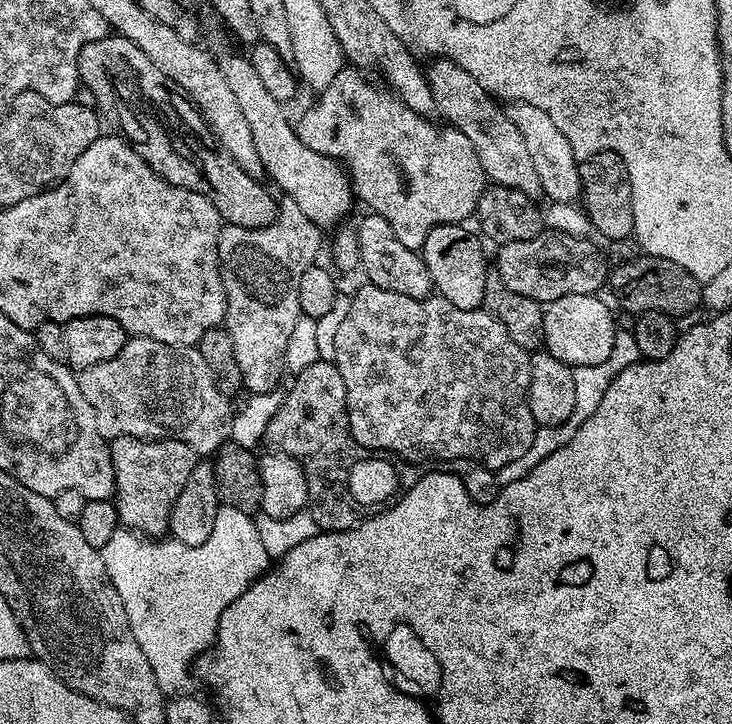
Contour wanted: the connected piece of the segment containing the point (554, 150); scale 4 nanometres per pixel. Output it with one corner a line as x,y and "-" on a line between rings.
511,103
506,109
506,114
514,122
516,128
522,133
526,147
529,148
530,158
533,159
534,170
538,173
541,193
550,199
566,204
576,201
581,197
583,188
579,165
573,153
573,141
568,140
565,129
560,128
551,121
550,114
538,106
529,104

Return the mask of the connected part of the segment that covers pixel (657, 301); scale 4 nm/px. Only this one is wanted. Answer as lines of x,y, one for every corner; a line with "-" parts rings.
639,254
633,260
620,264
611,269
610,289
616,295
616,300
631,314
658,310
667,316
681,318
687,312
701,307
701,281
694,278
694,274
687,272
682,266
670,262
666,258
658,258
647,254

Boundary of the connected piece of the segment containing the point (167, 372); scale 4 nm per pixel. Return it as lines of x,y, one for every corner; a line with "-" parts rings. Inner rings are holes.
131,337
107,362
98,366
79,369
78,379
82,398
90,402
94,410
94,422
98,422
98,434
111,442
120,436
133,436
139,440
177,440
186,442
201,457
211,457
220,447
229,443
232,434
234,404
214,382
206,358
199,347
179,348
166,346
166,342
154,342
154,338

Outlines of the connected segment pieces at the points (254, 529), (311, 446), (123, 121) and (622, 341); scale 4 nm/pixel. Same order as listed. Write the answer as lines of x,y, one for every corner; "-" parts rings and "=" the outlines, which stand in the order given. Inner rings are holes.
221,507
214,518
214,530
210,530
210,538
206,538
202,546
186,546
171,538
149,538
121,526
110,537
110,542
106,542
102,555
106,574
114,590
118,590
118,598
122,598
130,630
134,630
134,638
142,654
146,654
150,670
154,670
160,691
168,698
193,691
190,673
194,661
200,653
208,651
216,640
222,610
226,610
234,598
241,596
270,567
270,557
262,546
256,520
249,513
226,507
=
321,358
314,362
314,366
306,366
306,370
295,373
291,377
292,385
288,393
283,393
278,410
274,418
270,418
270,426
266,426
264,440
275,451
290,454
302,466
306,474
308,487
308,507
306,509
313,516
321,532
341,532
347,526
342,526
342,508
338,508
338,498
330,492
338,492
338,472
328,472
328,462
338,460
338,442
346,442
351,436
348,421
348,403
346,402
346,382
342,382
342,374
338,374
335,363
331,359
=
109,34
98,42
90,42
80,51
78,70
99,115
117,128
113,129
131,144
154,174
174,186
205,196
216,207
224,224
265,228
276,221
277,197
272,197
257,177
246,174
226,154
199,108
130,38
=
617,331
614,338
614,346
610,350
610,358
606,358
606,362
598,362
594,366
582,366
581,368
573,368
574,386
577,390
582,390
582,403
577,407
575,414
566,422
562,422
553,428
537,427
533,441
527,447
526,454
522,458
517,458
515,462
510,462
510,466
502,466
495,469
496,480
500,485
506,485
510,482
518,482
518,478
522,478
526,474
530,474
530,470
534,470
534,466
538,466
538,462
542,462
542,458
546,458
550,454
554,454
554,450
558,450
558,446
562,446
574,434
574,430
578,430
578,426
590,414
594,414
594,410
598,410
598,406
602,402
602,394
606,394
606,386
610,386
610,382
614,382
614,378
622,370
626,370
632,364
641,363
642,357
638,350
638,342
634,342
631,331

